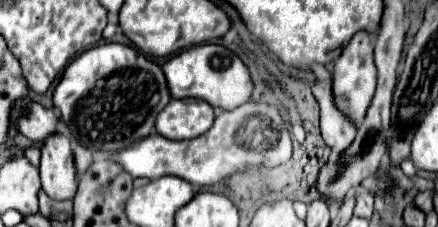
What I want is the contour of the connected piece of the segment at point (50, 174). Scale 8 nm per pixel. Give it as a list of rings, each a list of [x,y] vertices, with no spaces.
[[[62,132],[50,134],[40,148],[40,180],[42,190],[54,200],[74,198],[78,176],[72,156],[70,138]]]

